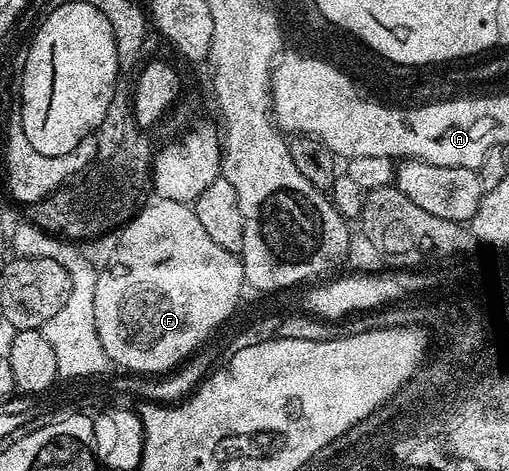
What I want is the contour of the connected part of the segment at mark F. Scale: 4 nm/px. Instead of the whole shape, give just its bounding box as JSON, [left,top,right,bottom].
[94,198,246,373]

